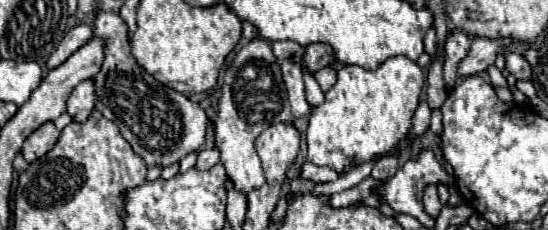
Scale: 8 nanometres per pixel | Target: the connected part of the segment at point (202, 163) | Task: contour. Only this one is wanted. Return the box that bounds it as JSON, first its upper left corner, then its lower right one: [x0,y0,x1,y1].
[196,147,220,169]

